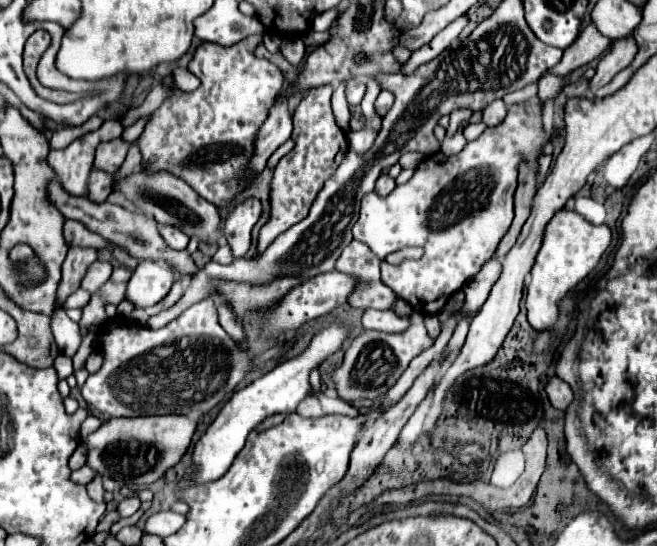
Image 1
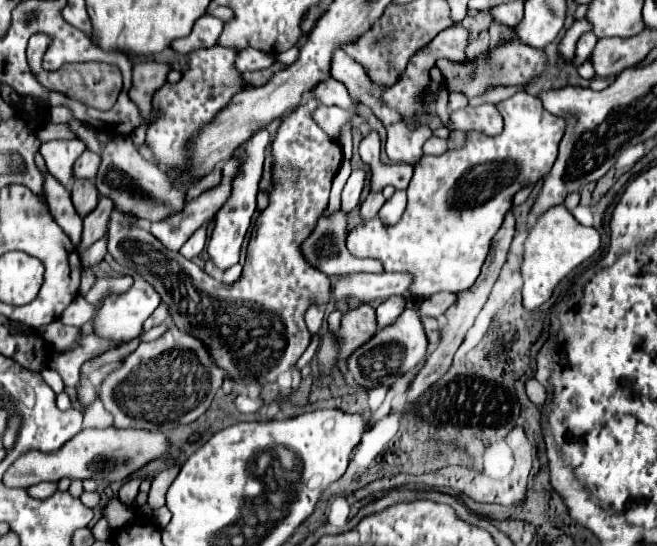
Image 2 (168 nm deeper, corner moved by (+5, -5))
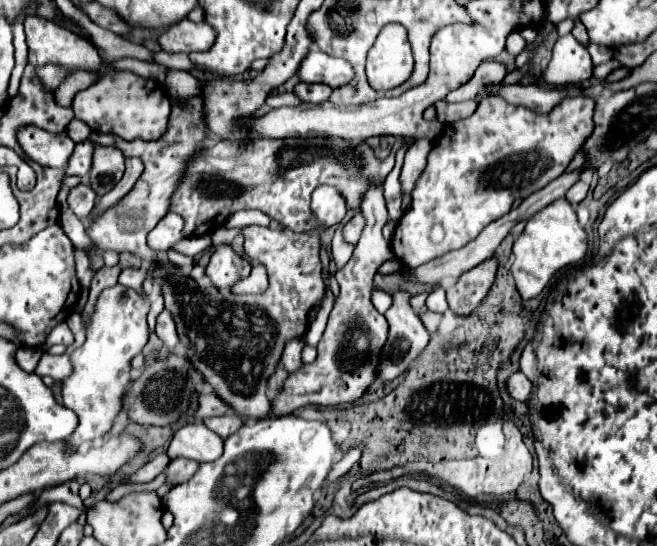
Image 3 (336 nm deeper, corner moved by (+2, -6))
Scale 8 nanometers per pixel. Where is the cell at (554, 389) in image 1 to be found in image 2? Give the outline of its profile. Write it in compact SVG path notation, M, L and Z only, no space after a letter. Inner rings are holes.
M529 379L529 381L527 381L525 391L527 391L529 401L533 401L537 407L541 407L541 405L545 403L545 387L543 387L541 383L537 383L535 379Z

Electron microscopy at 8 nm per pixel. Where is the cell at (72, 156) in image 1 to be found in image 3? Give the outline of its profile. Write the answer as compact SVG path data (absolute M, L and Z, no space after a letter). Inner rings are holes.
M28 126L22 128L18 134L22 150L38 164L50 166L50 168L60 168L64 170L72 152L74 152L74 142L68 138L68 134L50 134L40 128Z

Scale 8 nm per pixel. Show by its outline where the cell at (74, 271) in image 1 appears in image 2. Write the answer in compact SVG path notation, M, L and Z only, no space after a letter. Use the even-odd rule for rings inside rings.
M101 197L97 207L83 219L83 239L81 239L79 251L87 249L91 243L99 241L107 233L109 219L111 219L113 211L115 211L115 207L113 207L111 199L109 197Z

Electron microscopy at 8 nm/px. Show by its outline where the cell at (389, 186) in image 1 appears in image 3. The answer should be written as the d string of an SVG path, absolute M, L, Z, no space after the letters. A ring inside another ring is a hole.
M356 212L354 218L344 226L344 238L348 242L358 242L358 238L362 236L362 230L364 230L364 214L362 212Z

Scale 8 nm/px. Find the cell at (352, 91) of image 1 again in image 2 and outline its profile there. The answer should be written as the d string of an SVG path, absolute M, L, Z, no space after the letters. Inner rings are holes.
M325 79L321 81L313 91L311 95L321 101L323 105L337 105L341 109L353 109L353 101L351 101L351 95L347 93L345 85L335 81L335 79Z

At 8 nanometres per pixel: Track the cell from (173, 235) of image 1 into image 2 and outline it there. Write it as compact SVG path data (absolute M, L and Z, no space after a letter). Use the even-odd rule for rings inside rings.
M229 159L223 165L223 181L211 191L205 191L201 197L189 201L181 213L169 215L169 219L161 219L151 223L151 233L171 251L179 251L179 247L227 201L231 191L231 179L239 167L237 159Z

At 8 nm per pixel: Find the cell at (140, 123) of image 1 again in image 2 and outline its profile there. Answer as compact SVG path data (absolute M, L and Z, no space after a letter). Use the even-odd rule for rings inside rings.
M119 135L113 137L101 155L101 167L97 171L95 177L95 187L99 191L99 195L113 199L115 207L125 213L125 215L137 215L145 221L159 221L163 217L169 217L171 213L177 213L183 209L185 201L195 199L197 195L201 195L203 191L209 191L209 187L217 187L217 183L221 183L221 169L213 169L207 177L203 177L197 185L193 185L191 189L187 189L187 193L183 195L183 191L175 189L169 183L169 177L165 173L165 169L161 169L157 163L147 161L133 145L131 136Z

